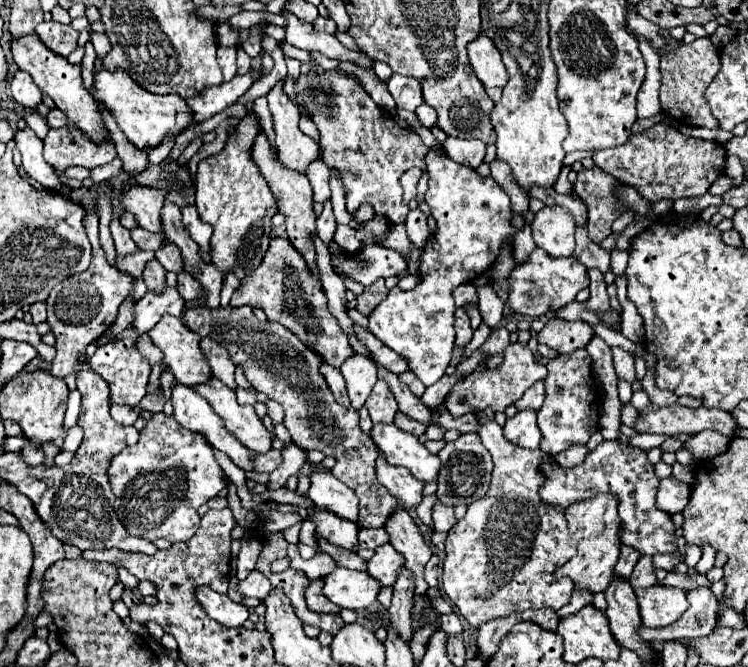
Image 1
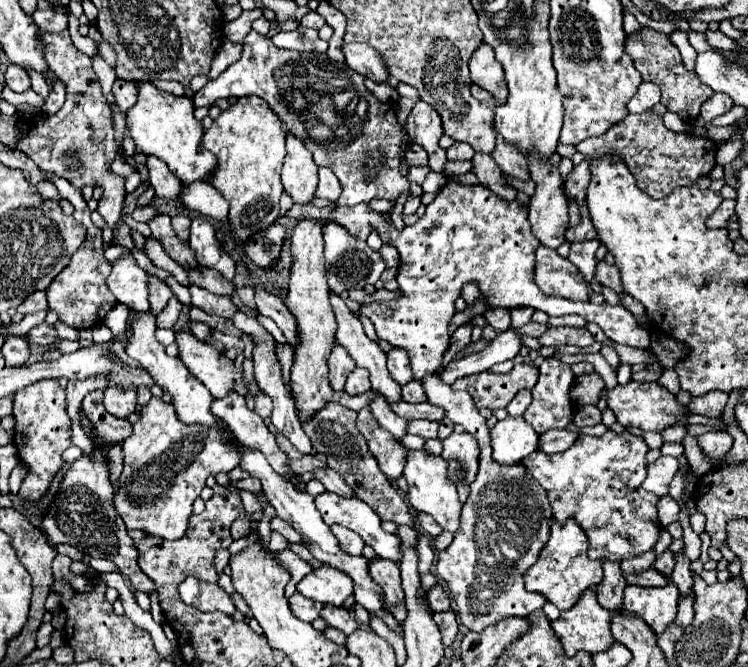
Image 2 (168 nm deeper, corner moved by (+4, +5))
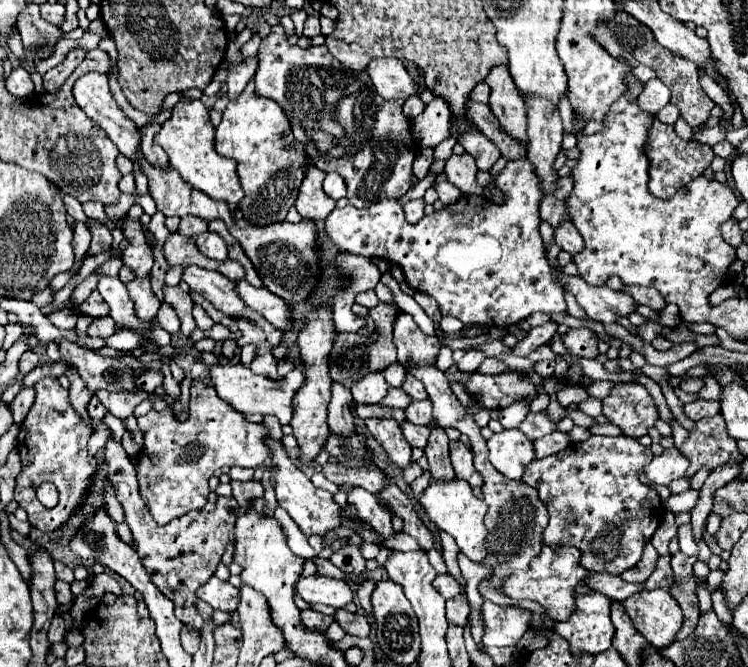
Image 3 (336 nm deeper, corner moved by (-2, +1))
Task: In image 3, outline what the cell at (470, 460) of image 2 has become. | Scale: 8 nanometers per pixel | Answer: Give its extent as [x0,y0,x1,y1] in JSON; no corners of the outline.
[449,441,483,487]

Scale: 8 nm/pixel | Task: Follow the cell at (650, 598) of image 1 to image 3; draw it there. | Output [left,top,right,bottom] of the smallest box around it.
[623,589,683,649]

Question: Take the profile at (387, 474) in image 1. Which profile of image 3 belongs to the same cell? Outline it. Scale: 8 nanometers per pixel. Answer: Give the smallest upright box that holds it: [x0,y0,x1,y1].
[365,419,411,469]

